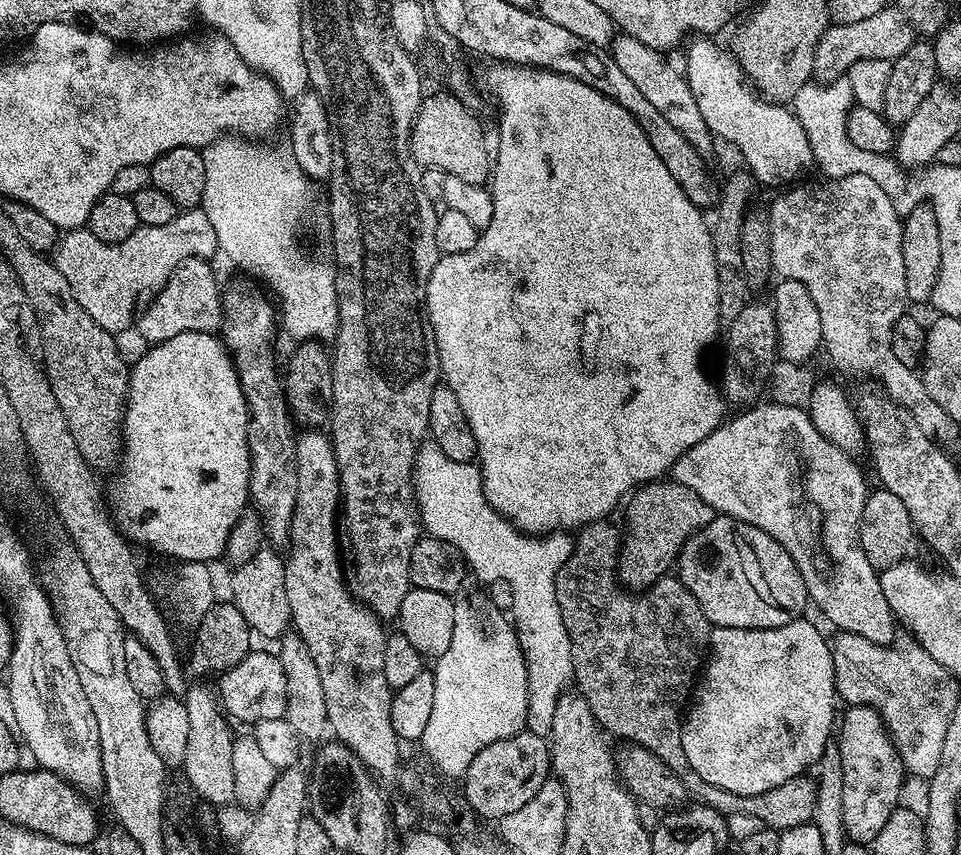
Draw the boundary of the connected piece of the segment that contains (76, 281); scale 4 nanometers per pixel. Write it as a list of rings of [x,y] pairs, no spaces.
[[[184,210],[174,222],[166,222],[166,226],[141,226],[130,238],[117,244],[102,242],[87,230],[65,231],[54,249],[54,263],[58,274],[66,278],[78,306],[102,330],[121,334],[133,327],[139,296],[148,298],[159,292],[182,262],[208,260],[217,252],[210,218],[206,218],[203,210]]]

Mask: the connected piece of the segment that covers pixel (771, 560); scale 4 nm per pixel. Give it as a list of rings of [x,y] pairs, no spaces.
[[[713,515],[706,527],[685,542],[678,557],[678,575],[686,590],[698,598],[708,623],[717,628],[777,628],[801,619],[810,608],[806,584],[790,554],[770,534],[734,517]]]

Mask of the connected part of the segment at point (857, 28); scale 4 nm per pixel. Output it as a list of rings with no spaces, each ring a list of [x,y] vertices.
[[[886,6],[878,10],[878,14],[866,18],[863,22],[833,23],[824,31],[818,42],[815,79],[820,82],[837,80],[850,70],[850,66],[854,66],[854,62],[862,62],[866,58],[894,61],[902,54],[906,54],[906,50],[910,50],[913,42],[913,30],[899,8],[895,6]]]

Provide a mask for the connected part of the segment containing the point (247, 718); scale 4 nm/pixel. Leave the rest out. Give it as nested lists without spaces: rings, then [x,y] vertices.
[[[253,650],[238,666],[219,673],[220,694],[218,700],[223,711],[233,721],[241,720],[247,726],[267,720],[283,720],[286,714],[286,674],[282,670],[279,655]]]

